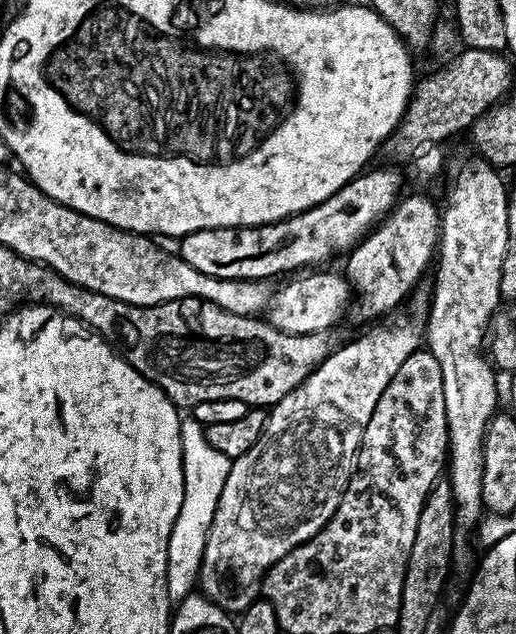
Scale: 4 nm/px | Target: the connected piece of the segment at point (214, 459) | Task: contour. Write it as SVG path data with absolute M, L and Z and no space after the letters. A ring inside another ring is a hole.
M194 415L180 420L181 451L183 452L183 474L185 475L185 499L181 499L181 511L173 523L167 548L167 578L165 587L172 603L178 603L192 593L199 580L199 568L205 555L205 545L217 503L221 499L221 487L229 479L232 458L221 455L221 451L209 443L206 428Z

